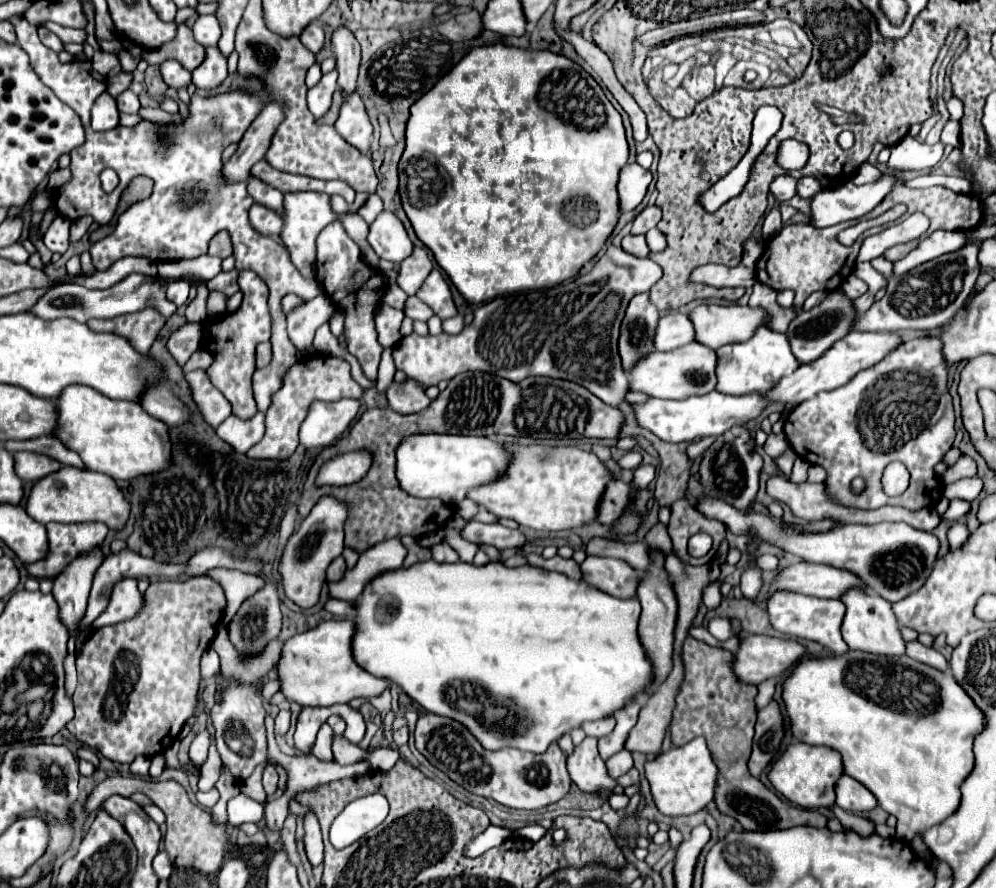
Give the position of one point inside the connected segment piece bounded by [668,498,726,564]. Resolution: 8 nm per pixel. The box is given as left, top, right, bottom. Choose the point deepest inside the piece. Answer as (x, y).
(686, 520)

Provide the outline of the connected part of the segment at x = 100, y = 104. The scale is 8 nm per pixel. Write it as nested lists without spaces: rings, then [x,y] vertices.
[[[104,92],[94,102],[94,108],[92,108],[92,128],[96,132],[100,132],[100,130],[110,130],[114,126],[118,126],[116,100],[108,92]]]

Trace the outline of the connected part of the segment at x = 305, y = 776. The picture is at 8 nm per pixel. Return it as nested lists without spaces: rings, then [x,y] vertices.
[[[267,715],[265,718],[267,731],[268,756],[274,762],[280,762],[288,774],[286,794],[300,794],[314,790],[322,784],[328,784],[336,778],[350,778],[350,776],[364,776],[370,772],[366,762],[358,762],[352,766],[340,766],[336,762],[322,762],[316,756],[284,756],[276,746],[274,719]]]

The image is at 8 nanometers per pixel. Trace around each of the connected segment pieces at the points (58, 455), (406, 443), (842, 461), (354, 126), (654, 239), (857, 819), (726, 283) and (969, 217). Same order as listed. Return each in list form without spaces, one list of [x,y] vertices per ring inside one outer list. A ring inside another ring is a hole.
[[[42,436],[42,438],[34,438],[34,440],[26,440],[26,442],[10,442],[8,444],[10,452],[18,452],[18,450],[28,450],[28,452],[38,452],[38,454],[46,454],[66,466],[76,466],[76,468],[84,468],[80,456],[66,448],[56,436]]]
[[[408,436],[396,450],[396,478],[400,486],[416,498],[440,498],[446,504],[458,504],[470,488],[492,484],[506,472],[510,452],[500,442],[478,436]]]
[[[900,330],[898,334],[902,334],[902,344],[880,364],[862,370],[846,386],[798,404],[784,422],[784,434],[792,450],[828,472],[826,486],[830,496],[846,506],[880,508],[892,504],[908,510],[932,506],[932,482],[938,482],[934,480],[932,468],[956,438],[942,340],[916,336],[912,330]],[[894,460],[906,464],[912,478],[902,496],[890,498],[884,494],[880,478],[884,466]],[[856,476],[866,482],[860,494],[852,492],[852,480]]]
[[[356,92],[344,100],[344,104],[340,108],[340,116],[338,116],[334,128],[340,132],[340,136],[348,144],[356,146],[358,150],[366,152],[370,148],[372,124],[368,120],[364,104],[362,104],[362,100]]]
[[[652,228],[650,232],[646,232],[646,242],[648,242],[648,248],[652,254],[658,254],[658,252],[664,252],[666,250],[666,236],[658,230],[658,228]]]
[[[834,806],[834,814],[836,814],[836,818],[844,824],[844,828],[848,828],[848,830],[852,830],[852,832],[864,836],[864,838],[876,834],[872,820],[866,820],[866,818],[862,818],[862,816],[856,816],[856,814],[850,814],[850,812],[846,812],[846,810],[838,808],[838,806]]]
[[[706,264],[698,266],[690,280],[694,284],[708,284],[714,288],[750,288],[756,282],[756,274],[752,268],[746,266],[736,266],[736,268],[726,268],[722,264]]]
[[[896,184],[892,186],[892,190],[886,194],[886,198],[876,206],[876,210],[872,210],[868,214],[870,216],[880,216],[884,214],[886,210],[890,210],[892,206],[896,204],[906,204],[908,206],[908,214],[914,214],[914,212],[924,212],[928,218],[930,218],[930,228],[926,234],[932,234],[934,230],[968,230],[968,228],[974,228],[978,226],[980,222],[980,212],[972,212],[971,196],[966,194],[958,194],[948,190],[948,188],[942,188],[942,186],[934,186],[934,188],[924,188],[924,190],[914,190],[914,188],[908,188],[904,184]]]

